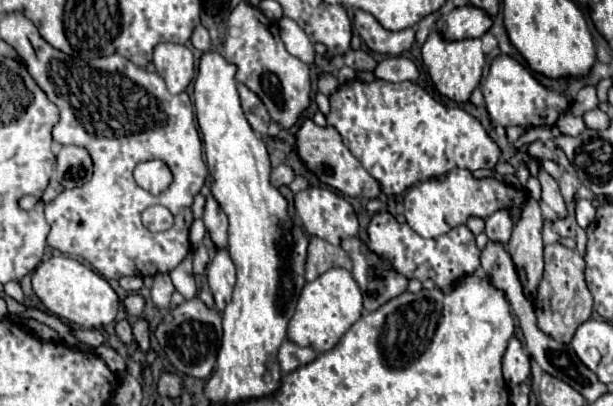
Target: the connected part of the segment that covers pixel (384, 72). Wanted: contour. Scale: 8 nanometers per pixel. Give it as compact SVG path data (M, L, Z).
M385 57L375 67L375 77L389 81L389 83L403 83L403 81L417 81L419 71L415 63L407 57Z

